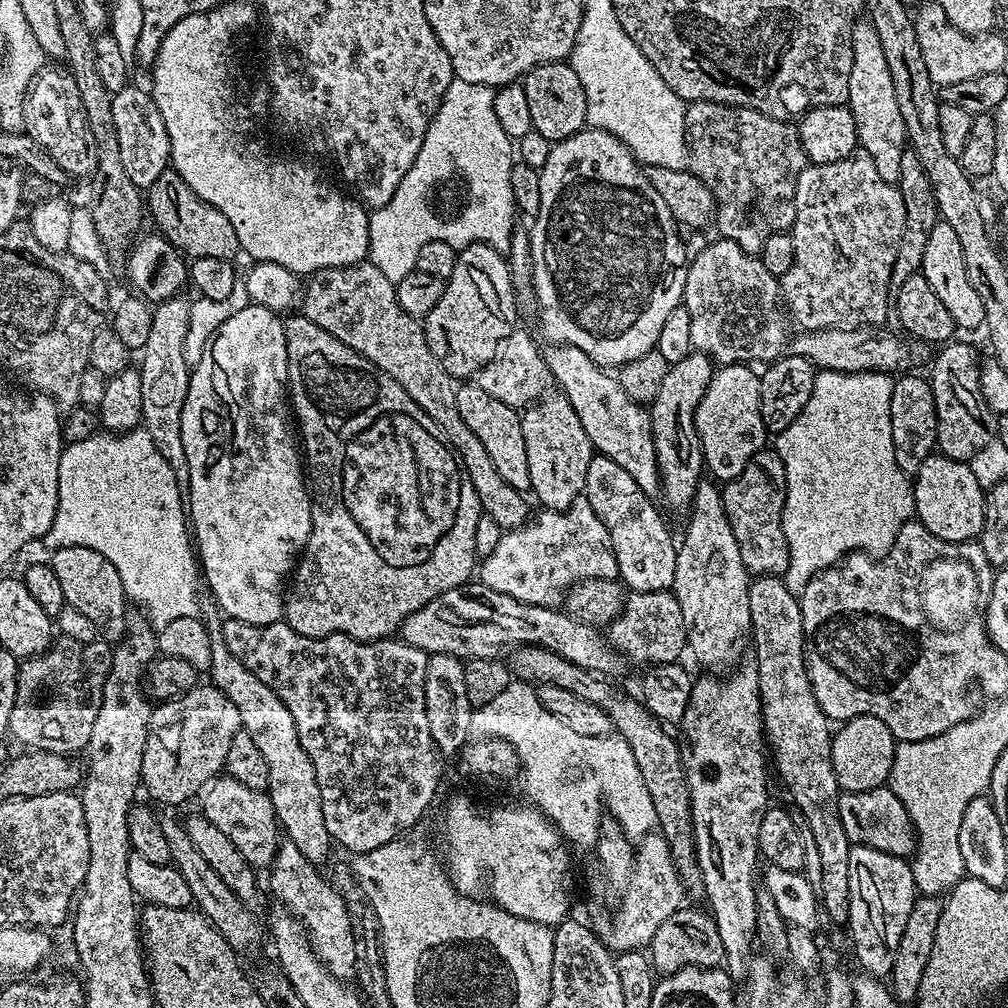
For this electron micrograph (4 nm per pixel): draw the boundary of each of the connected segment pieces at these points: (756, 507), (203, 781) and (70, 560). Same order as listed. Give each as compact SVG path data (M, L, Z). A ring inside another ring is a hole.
M765 450L754 454L754 458L750 458L750 462L746 466L746 470L742 470L742 474L738 474L738 478L727 481L722 488L724 506L726 512L726 518L729 519L730 526L733 528L734 536L737 538L738 546L741 548L742 562L748 568L749 573L753 577L758 576L779 576L783 577L785 570L788 569L788 563L790 562L790 554L788 553L788 547L786 546L786 538L782 534L782 510L784 509L784 503L786 502L786 470L782 466L782 458L778 458L778 454L774 450Z
M204 682L197 683L194 690L190 690L184 696L178 697L177 700L166 700L157 703L152 710L150 726L146 734L146 750L142 754L142 774L140 779L143 791L145 793L148 791L160 804L184 804L191 796L197 795L196 797L199 797L205 791L206 786L225 771L224 763L226 762L226 754L230 754L230 742L234 742L234 734L238 734L241 731L242 725L238 714L238 706L234 706L234 702L230 702L230 698L226 698L226 694L222 690L218 690L216 685L211 682L205 682L205 684Z
M86 546L58 548L51 555L50 563L58 583L62 585L64 603L86 614L86 618L94 622L97 633L103 639L109 642L123 640L128 630L130 601L124 593L122 578L118 578L118 570L114 570L114 565L106 562L106 558L98 554L98 550L90 550Z

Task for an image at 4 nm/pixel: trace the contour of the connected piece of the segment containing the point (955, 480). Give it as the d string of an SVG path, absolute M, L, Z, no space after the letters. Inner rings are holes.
M933 454L918 466L912 480L912 506L915 519L920 521L934 538L942 538L951 544L966 544L975 541L982 534L982 526L986 522L986 489L976 477L976 469L971 463L955 460L943 454Z

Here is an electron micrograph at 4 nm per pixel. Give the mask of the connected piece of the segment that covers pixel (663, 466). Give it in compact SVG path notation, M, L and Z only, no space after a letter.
M695 350L689 352L686 358L682 358L682 362L669 367L658 390L658 398L654 398L650 406L656 461L660 471L660 491L663 499L668 499L669 506L682 514L692 507L695 490L706 472L696 429L696 411L698 402L702 402L702 394L706 394L710 386L713 371L713 361L704 353Z

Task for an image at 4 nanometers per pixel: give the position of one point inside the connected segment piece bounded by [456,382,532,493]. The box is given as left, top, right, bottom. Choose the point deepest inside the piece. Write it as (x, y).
(498, 427)

